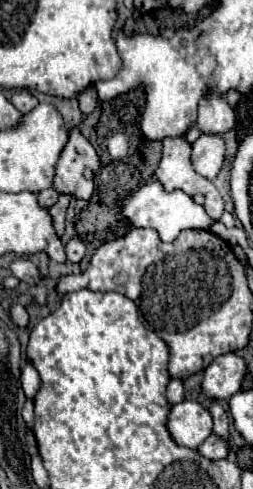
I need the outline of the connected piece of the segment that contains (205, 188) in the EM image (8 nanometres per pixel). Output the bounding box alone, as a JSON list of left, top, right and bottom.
[155,136,223,220]

